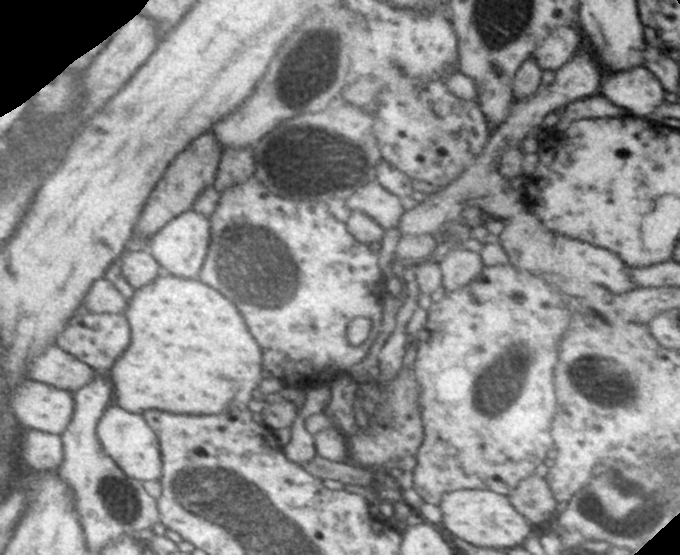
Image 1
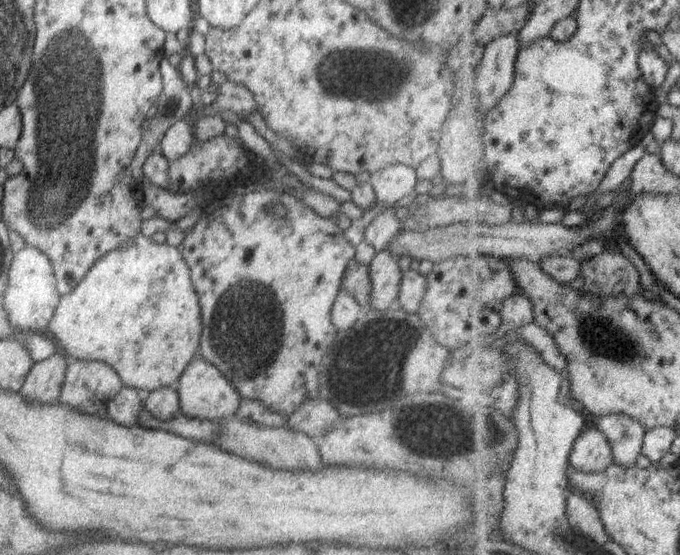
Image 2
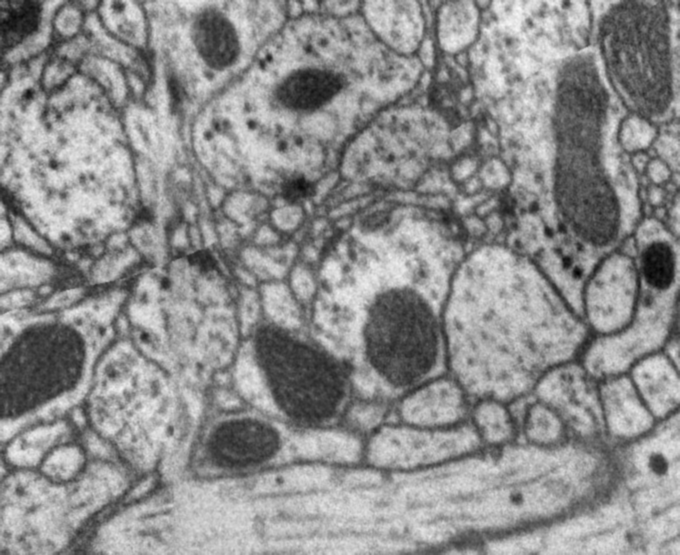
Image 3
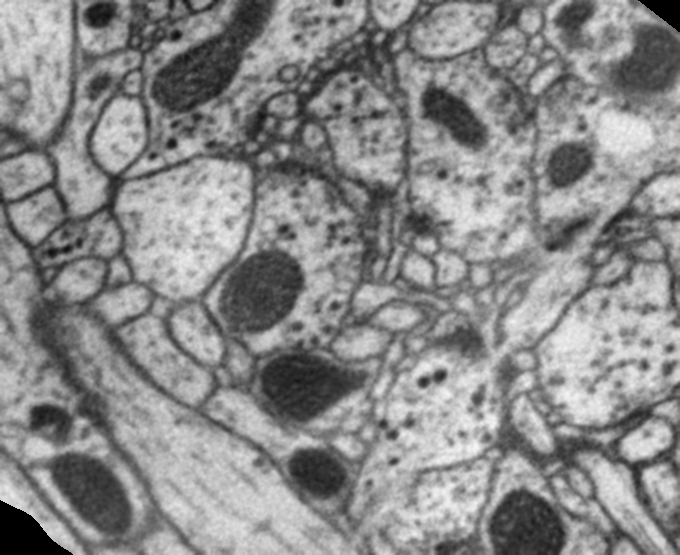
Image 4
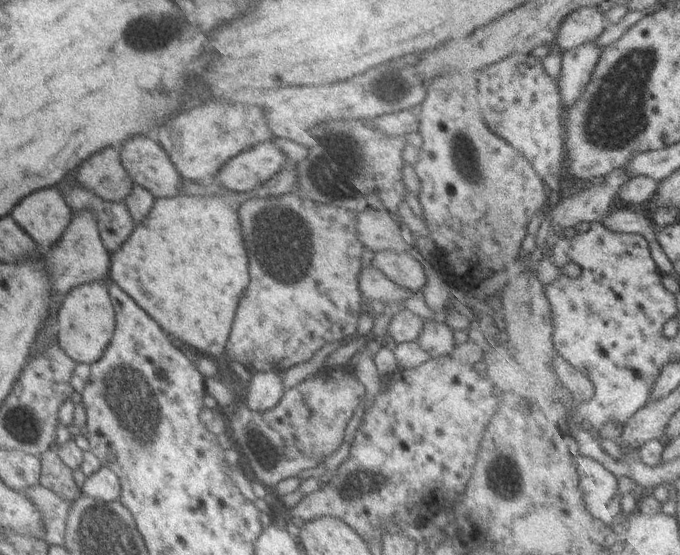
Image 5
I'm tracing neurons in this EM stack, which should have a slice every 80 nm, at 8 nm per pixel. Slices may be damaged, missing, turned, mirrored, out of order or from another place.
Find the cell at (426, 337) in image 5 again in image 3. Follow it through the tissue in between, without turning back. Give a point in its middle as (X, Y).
(244, 208)

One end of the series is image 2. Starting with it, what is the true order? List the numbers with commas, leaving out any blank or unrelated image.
2, 1, 3, 4, 5

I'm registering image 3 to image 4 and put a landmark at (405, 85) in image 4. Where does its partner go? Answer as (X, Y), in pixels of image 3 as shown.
(398, 89)

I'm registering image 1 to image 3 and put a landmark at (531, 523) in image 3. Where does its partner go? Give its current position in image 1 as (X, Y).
(36, 218)

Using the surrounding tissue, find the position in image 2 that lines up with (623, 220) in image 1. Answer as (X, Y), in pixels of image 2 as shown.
(542, 101)

